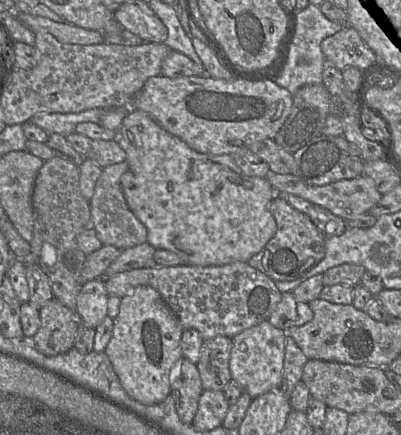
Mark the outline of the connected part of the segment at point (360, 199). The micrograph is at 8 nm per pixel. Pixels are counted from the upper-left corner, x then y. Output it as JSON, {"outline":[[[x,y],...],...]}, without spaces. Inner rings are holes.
{"outline":[[[269,171],[266,179],[276,192],[287,192],[302,197],[316,205],[324,207],[334,215],[352,221],[367,214],[371,208],[376,206],[382,195],[377,191],[373,180],[364,174],[354,179],[344,179],[323,186],[309,185],[293,174],[277,174]]]}

